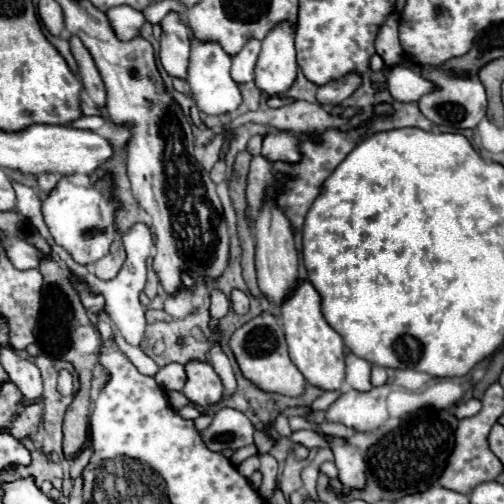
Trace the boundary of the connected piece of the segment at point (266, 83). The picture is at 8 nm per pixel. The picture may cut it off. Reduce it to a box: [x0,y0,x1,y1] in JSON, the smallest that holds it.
[254,20,296,96]

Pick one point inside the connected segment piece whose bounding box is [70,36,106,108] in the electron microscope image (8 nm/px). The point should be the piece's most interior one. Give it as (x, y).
(89, 74)

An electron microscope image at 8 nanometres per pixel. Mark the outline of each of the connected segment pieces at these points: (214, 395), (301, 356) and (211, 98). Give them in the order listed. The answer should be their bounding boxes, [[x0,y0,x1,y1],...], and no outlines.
[[182,360,224,406],[282,280,344,390],[188,36,242,114]]

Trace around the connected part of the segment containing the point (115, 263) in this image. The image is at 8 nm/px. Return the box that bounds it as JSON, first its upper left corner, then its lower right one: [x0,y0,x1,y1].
[94,242,124,280]

